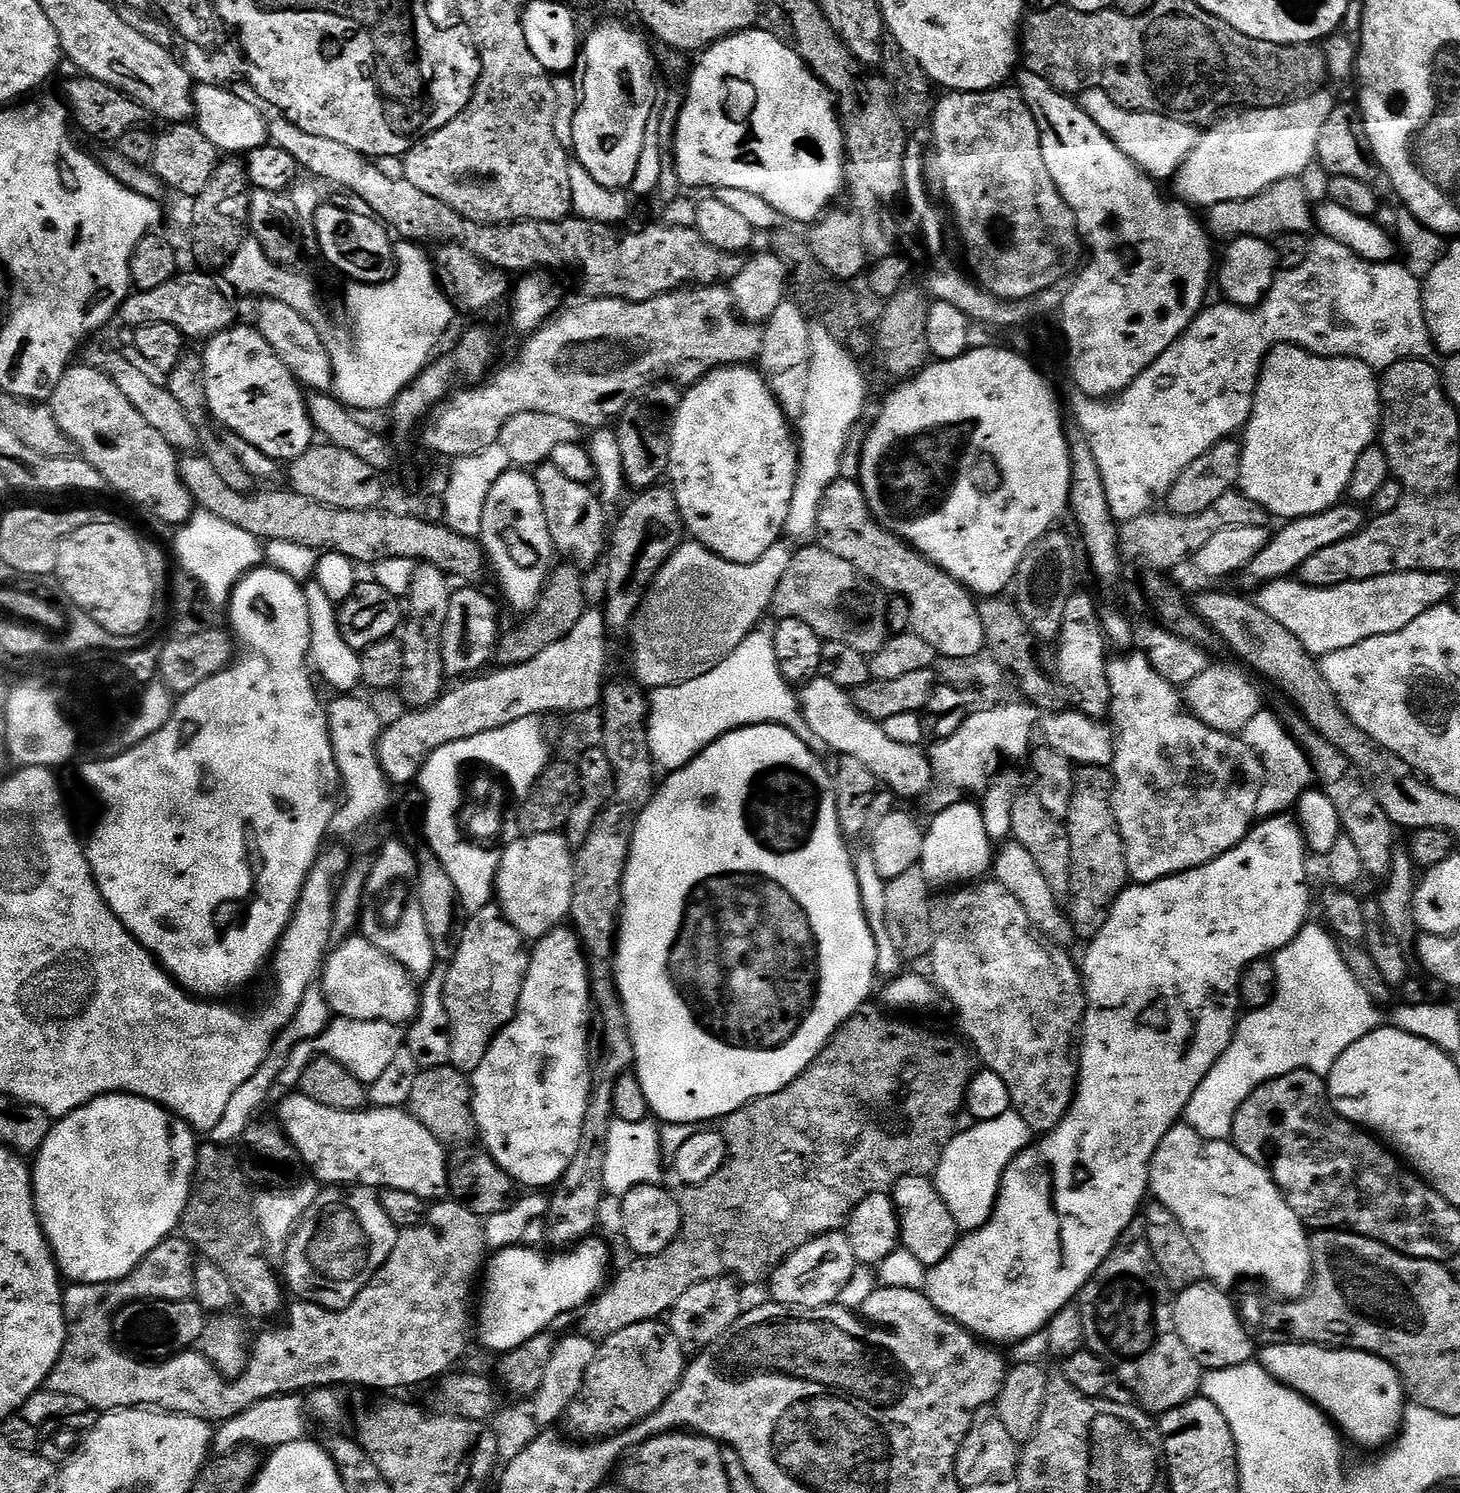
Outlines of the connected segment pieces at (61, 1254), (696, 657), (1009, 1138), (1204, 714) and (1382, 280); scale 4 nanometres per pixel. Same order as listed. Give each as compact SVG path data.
M116 1092L112 1096L99 1096L98 1098L94 1098L89 1104L84 1104L78 1110L74 1110L69 1114L69 1116L59 1117L53 1123L52 1129L50 1130L50 1134L46 1138L46 1142L42 1142L42 1146L40 1147L40 1151L36 1153L34 1157L34 1163L31 1165L30 1171L32 1174L32 1193L36 1196L36 1216L40 1219L40 1226L44 1230L44 1237L48 1239L48 1245L52 1248L52 1254L56 1257L56 1266L60 1269L61 1273L69 1281L78 1283L78 1284L112 1284L115 1280L120 1280L124 1276L128 1276L131 1274L134 1269L137 1268L144 1261L151 1252L153 1252L161 1242L169 1239L173 1235L172 1232L181 1227L184 1211L186 1210L186 1206L188 1205L188 1199L190 1198L190 1194L192 1193L192 1175L196 1172L196 1153L198 1151L198 1136L197 1133L190 1127L185 1120L182 1118L178 1118L174 1113L166 1111L164 1107L160 1104L155 1104L154 1102L150 1102L146 1098L142 1098L141 1096L128 1096L124 1092Z
M681 542L674 550L674 554L662 566L662 570L656 575L656 580L652 583L648 590L647 596L644 597L644 603L641 604L639 612L636 613L636 619L630 625L630 633L632 632L632 672L635 683L643 686L648 690L665 688L666 686L678 686L690 682L694 678L698 678L702 674L706 674L710 670L714 670L714 666L718 666L726 659L735 648L741 644L751 632L757 631L760 619L772 608L772 599L778 590L778 582L782 582L782 574L786 574L786 570L790 570L790 562L794 555L794 548L791 543L778 542L774 546L770 546L770 550L766 550L766 554L762 554L762 558L758 558L758 562L750 562L743 564L742 562L730 562L726 558L722 558L718 554L714 554L706 546L695 542Z
M1015 1110L1002 1114L1002 1118L982 1120L971 1125L973 1128L957 1131L952 1141L946 1146L946 1150L940 1159L940 1165L934 1173L934 1183L938 1194L946 1202L946 1206L952 1212L952 1217L957 1229L970 1233L975 1228L981 1228L992 1216L992 1209L996 1206L996 1196L1000 1192L1000 1179L1010 1166L1010 1162L1029 1144L1033 1143L1034 1133L1026 1126L1024 1119Z
M1209 663L1208 668L1194 678L1194 682L1183 685L1182 695L1189 713L1198 717L1203 724L1219 732L1240 734L1254 714L1262 711L1262 704L1260 692L1256 689L1257 681L1243 667L1232 664Z
M1320 238L1317 244L1315 241L1309 247L1308 256L1297 268L1281 271L1277 275L1267 297L1252 306L1257 306L1257 308L1237 306L1235 303L1225 302L1216 309L1203 309L1200 315L1192 321L1192 325L1125 392L1119 393L1111 402L1104 398L1088 396L1085 392L1079 390L1073 391L1072 406L1076 414L1076 422L1080 426L1081 432L1079 433L1083 436L1083 439L1088 441L1090 450L1094 450L1094 458L1098 461L1098 470L1102 470L1102 486L1106 486L1106 502L1110 502L1112 517L1117 522L1123 522L1153 511L1159 505L1156 503L1159 500L1161 503L1167 497L1168 492L1178 478L1178 474L1182 474L1182 470L1186 470L1186 466L1190 466L1190 462L1194 462L1199 456L1209 452L1218 441L1235 437L1243 429L1252 417L1252 403L1256 397L1256 384L1260 380L1260 367L1264 364L1264 359L1268 357L1268 353L1277 344L1295 344L1302 348L1311 349L1313 347L1312 343L1316 343L1314 351L1317 356L1349 356L1352 360L1360 360L1363 364L1368 364L1373 370L1389 368L1399 360L1429 359L1433 355L1431 352L1434 352L1434 345L1432 336L1428 332L1428 323L1424 317L1421 281L1413 276L1411 270L1403 263L1396 263L1372 264L1368 260L1363 260L1361 256L1354 255L1349 248L1342 246L1337 240Z

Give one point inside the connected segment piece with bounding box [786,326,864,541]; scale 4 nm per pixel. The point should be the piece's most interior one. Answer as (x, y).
(835, 398)

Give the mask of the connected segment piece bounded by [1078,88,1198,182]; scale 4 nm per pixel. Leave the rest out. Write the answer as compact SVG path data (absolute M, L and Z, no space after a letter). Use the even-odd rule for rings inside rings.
M1087 88L1079 93L1080 108L1147 175L1157 182L1171 181L1195 148L1198 132L1193 125L1149 112L1131 112L1114 103L1102 90Z

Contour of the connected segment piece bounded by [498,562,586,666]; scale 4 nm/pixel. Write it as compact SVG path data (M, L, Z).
M560 562L553 567L552 575L548 577L544 595L540 597L538 607L509 634L508 644L499 645L498 660L501 665L525 664L538 658L542 650L554 646L554 642L562 642L562 638L566 638L566 634L570 634L570 630L578 626L578 622L584 617L586 611L584 580L580 576L583 576L581 569L575 564Z

